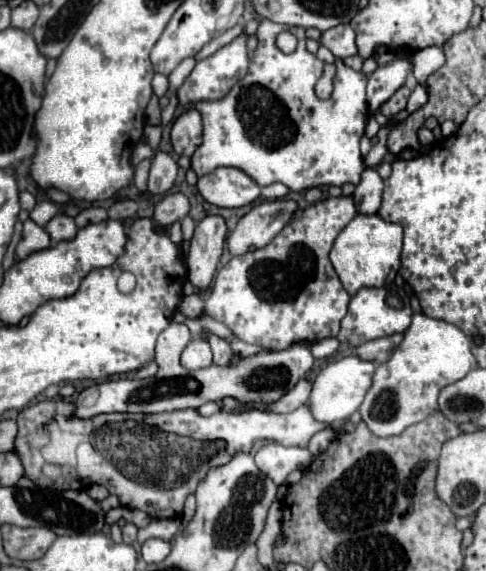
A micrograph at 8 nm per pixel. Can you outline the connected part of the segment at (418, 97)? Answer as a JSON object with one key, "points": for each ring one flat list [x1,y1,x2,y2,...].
{"points":[[417,84,409,96,409,102,407,102,407,112,415,112,417,108,421,108,425,102,429,100,429,88,427,84]]}

